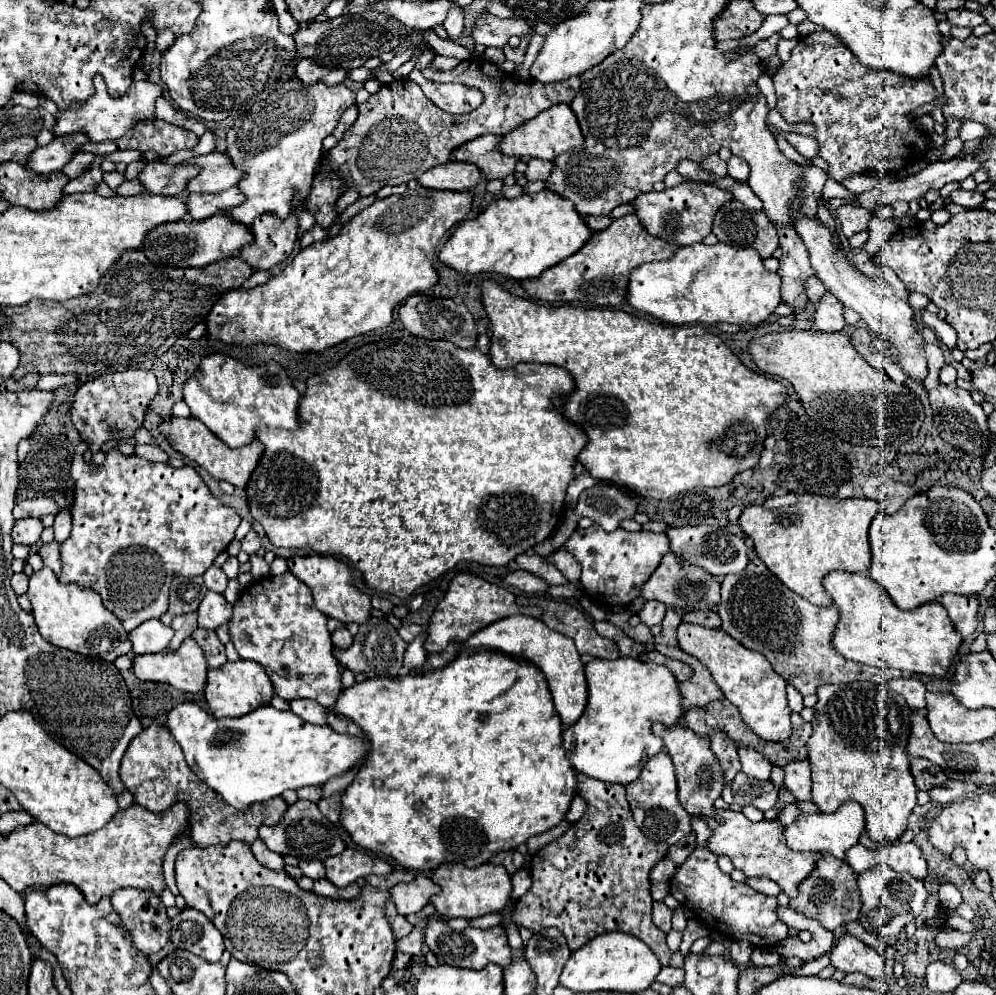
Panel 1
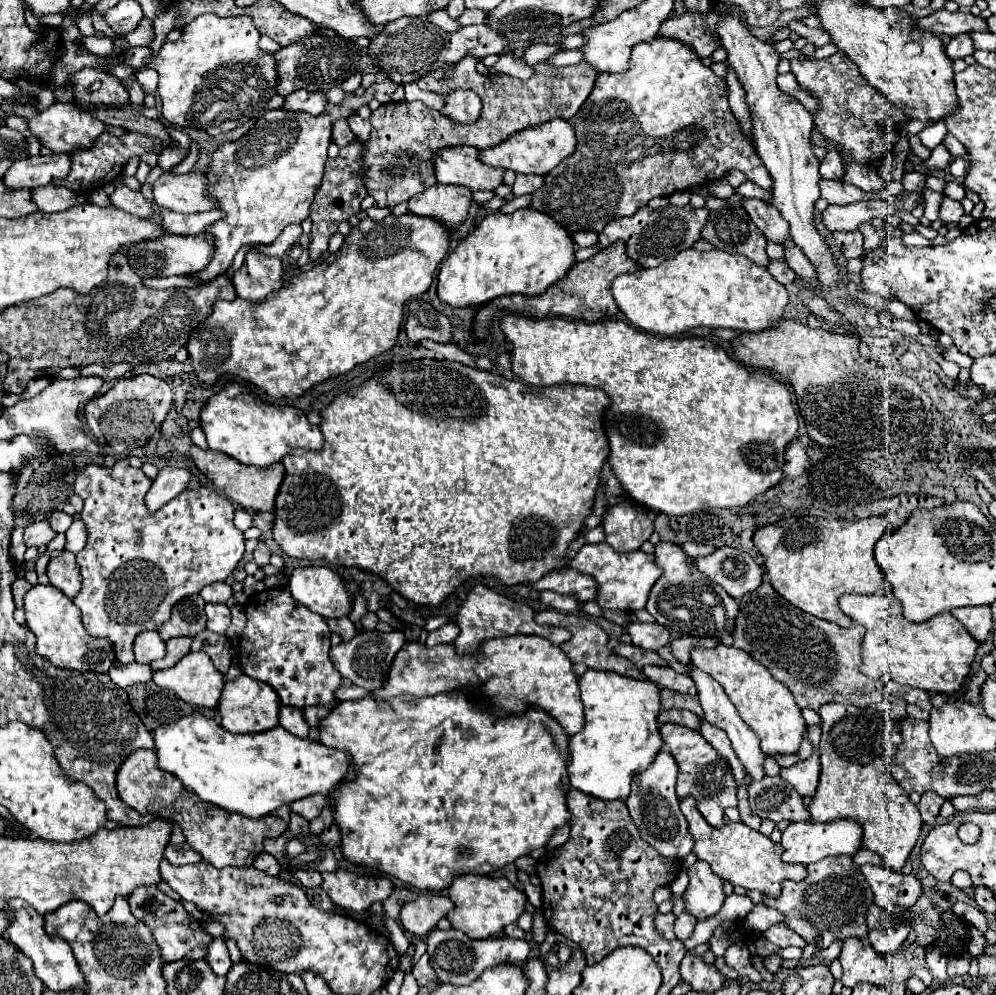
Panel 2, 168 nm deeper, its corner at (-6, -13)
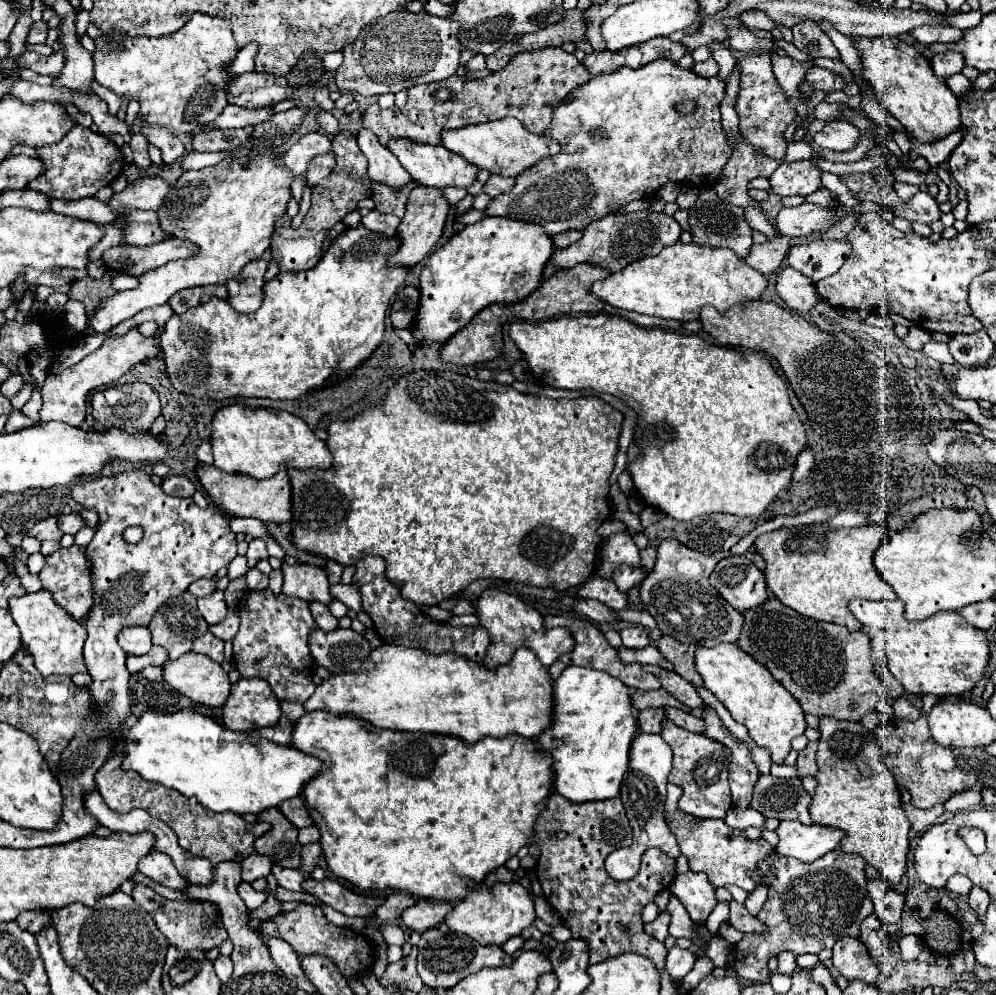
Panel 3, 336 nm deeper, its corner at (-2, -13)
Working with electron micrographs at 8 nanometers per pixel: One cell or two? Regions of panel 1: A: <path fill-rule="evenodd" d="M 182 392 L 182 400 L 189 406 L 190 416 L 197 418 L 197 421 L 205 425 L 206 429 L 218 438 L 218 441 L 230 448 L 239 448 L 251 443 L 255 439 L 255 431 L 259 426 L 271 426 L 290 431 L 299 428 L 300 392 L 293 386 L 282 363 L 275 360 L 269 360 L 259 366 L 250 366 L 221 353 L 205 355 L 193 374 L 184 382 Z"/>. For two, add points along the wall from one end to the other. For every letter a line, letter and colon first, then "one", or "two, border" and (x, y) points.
A: one

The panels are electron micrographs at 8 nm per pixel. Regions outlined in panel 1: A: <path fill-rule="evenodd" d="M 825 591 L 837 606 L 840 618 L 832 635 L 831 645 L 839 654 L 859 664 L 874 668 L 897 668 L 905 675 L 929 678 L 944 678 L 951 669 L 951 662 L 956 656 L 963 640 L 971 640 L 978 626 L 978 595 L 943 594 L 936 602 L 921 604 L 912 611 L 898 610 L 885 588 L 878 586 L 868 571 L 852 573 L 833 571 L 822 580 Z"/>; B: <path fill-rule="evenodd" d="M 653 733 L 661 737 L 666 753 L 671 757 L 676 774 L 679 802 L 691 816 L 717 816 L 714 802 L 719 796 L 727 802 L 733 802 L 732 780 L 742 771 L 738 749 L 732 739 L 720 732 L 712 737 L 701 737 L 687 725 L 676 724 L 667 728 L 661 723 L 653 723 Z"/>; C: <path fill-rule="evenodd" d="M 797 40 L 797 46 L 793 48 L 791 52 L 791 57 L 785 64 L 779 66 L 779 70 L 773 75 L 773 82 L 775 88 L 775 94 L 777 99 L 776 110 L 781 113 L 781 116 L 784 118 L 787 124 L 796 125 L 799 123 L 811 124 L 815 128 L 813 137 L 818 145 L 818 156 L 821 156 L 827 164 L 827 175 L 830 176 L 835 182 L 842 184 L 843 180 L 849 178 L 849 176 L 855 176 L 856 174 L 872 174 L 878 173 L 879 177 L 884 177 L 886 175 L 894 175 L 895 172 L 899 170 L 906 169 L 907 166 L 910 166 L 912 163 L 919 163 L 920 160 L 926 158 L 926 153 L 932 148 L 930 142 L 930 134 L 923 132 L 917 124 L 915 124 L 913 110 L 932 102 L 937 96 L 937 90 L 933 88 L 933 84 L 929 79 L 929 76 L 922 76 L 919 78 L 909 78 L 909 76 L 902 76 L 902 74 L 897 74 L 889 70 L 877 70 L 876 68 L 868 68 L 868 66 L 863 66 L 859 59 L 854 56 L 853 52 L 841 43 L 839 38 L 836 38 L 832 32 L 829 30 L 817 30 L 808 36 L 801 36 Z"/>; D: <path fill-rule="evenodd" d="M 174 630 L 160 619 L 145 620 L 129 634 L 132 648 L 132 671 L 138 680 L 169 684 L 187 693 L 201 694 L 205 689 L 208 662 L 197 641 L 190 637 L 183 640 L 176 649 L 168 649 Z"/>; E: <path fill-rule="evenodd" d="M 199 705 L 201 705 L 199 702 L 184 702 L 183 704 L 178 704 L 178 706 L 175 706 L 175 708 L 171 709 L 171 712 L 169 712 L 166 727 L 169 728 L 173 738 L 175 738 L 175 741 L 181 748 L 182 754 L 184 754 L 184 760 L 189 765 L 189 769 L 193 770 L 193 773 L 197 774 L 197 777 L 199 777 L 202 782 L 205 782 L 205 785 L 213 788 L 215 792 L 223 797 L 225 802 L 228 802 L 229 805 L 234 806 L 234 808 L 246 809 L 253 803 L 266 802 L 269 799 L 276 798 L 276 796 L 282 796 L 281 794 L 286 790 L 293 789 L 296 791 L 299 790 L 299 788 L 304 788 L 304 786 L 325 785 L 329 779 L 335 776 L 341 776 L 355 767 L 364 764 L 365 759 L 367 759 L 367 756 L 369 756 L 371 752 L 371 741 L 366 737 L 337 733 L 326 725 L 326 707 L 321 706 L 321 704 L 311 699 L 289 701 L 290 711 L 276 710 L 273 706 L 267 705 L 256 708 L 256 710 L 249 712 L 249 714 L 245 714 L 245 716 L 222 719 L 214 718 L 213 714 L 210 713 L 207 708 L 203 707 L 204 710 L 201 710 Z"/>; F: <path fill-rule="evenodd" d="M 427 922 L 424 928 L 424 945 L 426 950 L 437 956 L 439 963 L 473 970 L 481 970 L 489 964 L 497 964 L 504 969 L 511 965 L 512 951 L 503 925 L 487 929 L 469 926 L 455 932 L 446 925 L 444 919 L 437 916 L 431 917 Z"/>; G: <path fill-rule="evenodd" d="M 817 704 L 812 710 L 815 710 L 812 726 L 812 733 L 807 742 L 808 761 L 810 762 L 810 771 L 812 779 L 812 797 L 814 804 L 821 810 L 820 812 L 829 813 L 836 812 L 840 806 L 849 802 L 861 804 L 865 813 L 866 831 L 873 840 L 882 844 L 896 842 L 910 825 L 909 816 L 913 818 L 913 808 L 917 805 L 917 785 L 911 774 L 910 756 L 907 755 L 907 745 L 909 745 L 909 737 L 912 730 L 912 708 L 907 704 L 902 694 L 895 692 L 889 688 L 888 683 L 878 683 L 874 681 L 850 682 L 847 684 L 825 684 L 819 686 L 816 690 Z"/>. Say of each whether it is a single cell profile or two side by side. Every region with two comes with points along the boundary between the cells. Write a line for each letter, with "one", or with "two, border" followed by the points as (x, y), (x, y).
A: two, border (938, 601), (944, 608), (952, 627), (964, 639)
B: two, border (709, 738), (709, 749), (717, 760), (723, 778), (723, 785), (720, 791), (721, 796)
C: one
D: two, border (167, 649), (160, 652), (133, 654)
E: two, border (289, 711), (310, 723), (325, 725)
F: one
G: one

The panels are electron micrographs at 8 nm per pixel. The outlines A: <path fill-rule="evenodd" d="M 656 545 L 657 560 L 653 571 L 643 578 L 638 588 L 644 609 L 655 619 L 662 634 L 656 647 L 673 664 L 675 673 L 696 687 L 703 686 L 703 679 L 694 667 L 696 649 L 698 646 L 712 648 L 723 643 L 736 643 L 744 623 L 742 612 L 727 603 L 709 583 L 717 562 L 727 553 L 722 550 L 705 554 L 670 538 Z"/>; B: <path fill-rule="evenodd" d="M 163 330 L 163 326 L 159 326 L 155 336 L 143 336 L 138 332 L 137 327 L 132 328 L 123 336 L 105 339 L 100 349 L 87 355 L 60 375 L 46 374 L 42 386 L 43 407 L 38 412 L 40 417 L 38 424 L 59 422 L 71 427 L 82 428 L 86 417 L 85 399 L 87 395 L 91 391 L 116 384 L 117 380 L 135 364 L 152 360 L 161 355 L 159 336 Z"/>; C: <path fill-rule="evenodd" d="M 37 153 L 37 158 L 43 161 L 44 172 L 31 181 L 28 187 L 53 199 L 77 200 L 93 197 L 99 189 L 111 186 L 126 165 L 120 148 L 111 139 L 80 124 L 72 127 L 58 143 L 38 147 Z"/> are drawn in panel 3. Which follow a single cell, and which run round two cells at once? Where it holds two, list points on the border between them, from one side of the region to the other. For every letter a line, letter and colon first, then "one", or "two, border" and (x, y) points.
A: two, border (662, 635), (674, 636), (685, 643), (694, 643), (697, 646)
B: one
C: one

